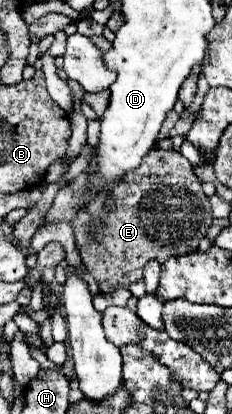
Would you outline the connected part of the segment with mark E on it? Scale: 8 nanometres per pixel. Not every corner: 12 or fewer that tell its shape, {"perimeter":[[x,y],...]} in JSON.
{"perimeter":[[154,148],[116,188],[96,242],[72,220],[100,294],[154,258],[194,252],[210,200],[176,150]]}

